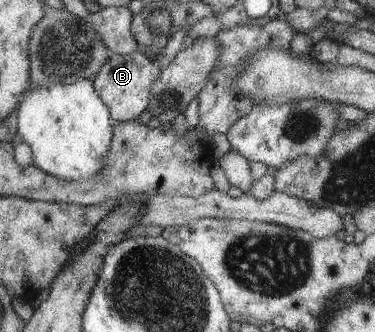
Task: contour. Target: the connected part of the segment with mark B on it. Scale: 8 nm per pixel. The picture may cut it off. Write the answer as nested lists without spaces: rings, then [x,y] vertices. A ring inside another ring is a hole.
[[[139,51],[128,55],[112,54],[93,79],[98,97],[111,111],[111,120],[121,123],[138,119],[140,113],[150,104],[150,87],[160,72],[155,62]]]

